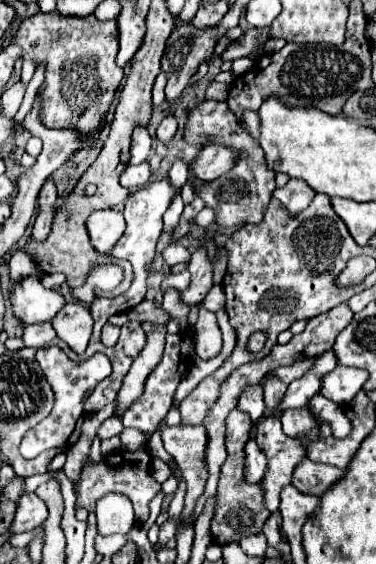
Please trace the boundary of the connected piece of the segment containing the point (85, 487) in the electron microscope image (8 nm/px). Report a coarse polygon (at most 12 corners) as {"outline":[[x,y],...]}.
{"outline":[[145,448],[87,462],[77,506],[95,512],[109,492],[131,500],[137,522],[161,492]]}

